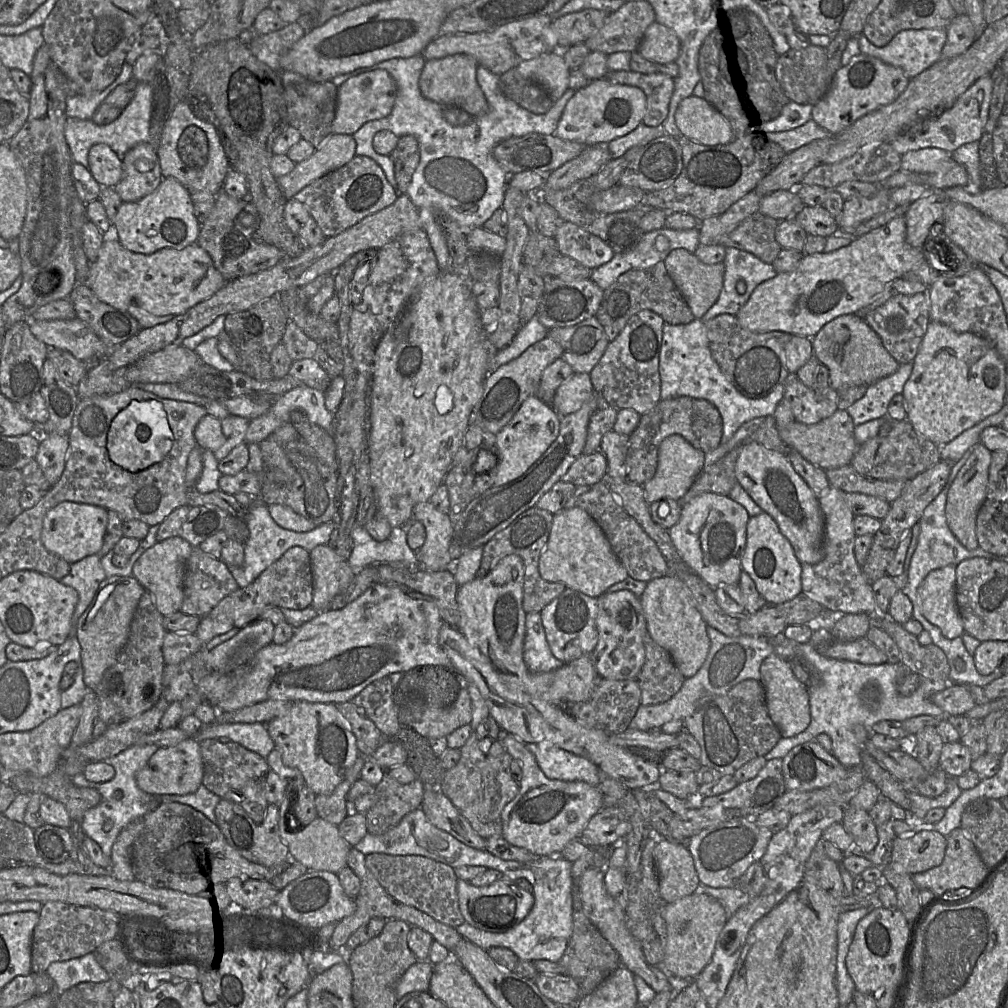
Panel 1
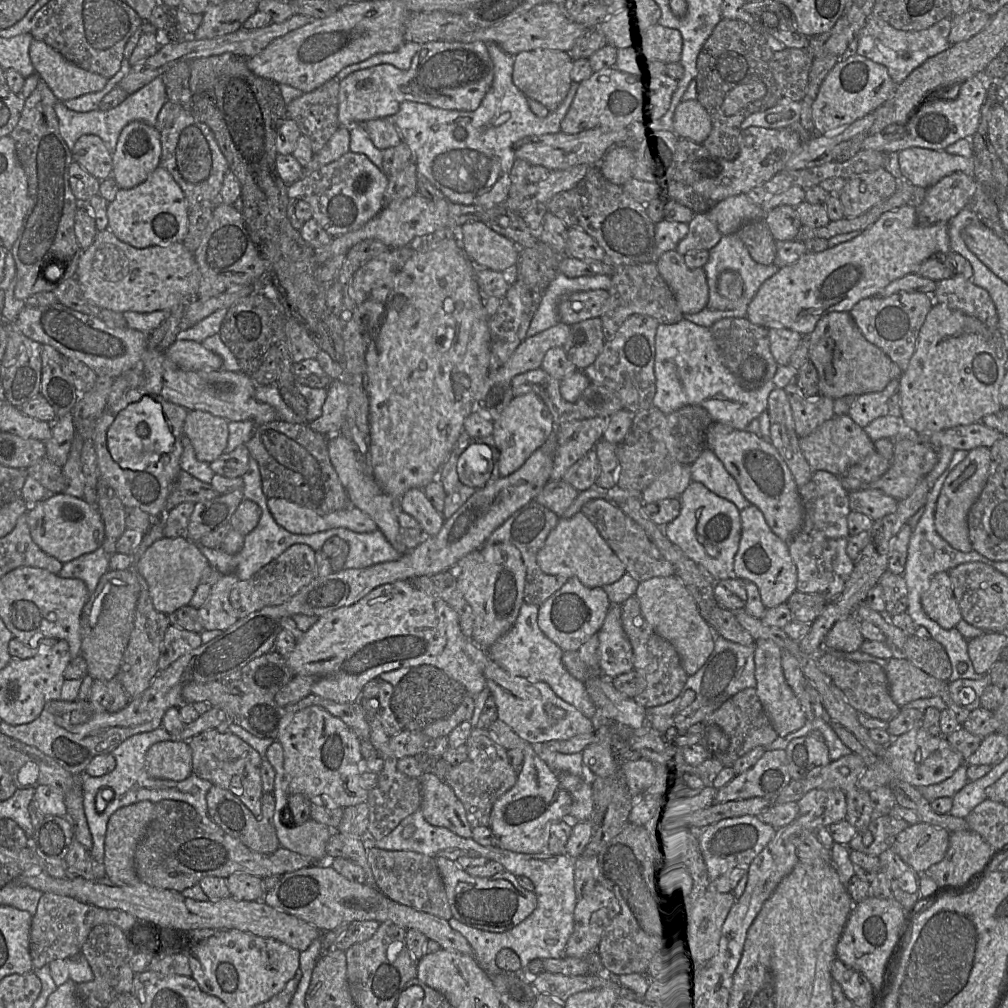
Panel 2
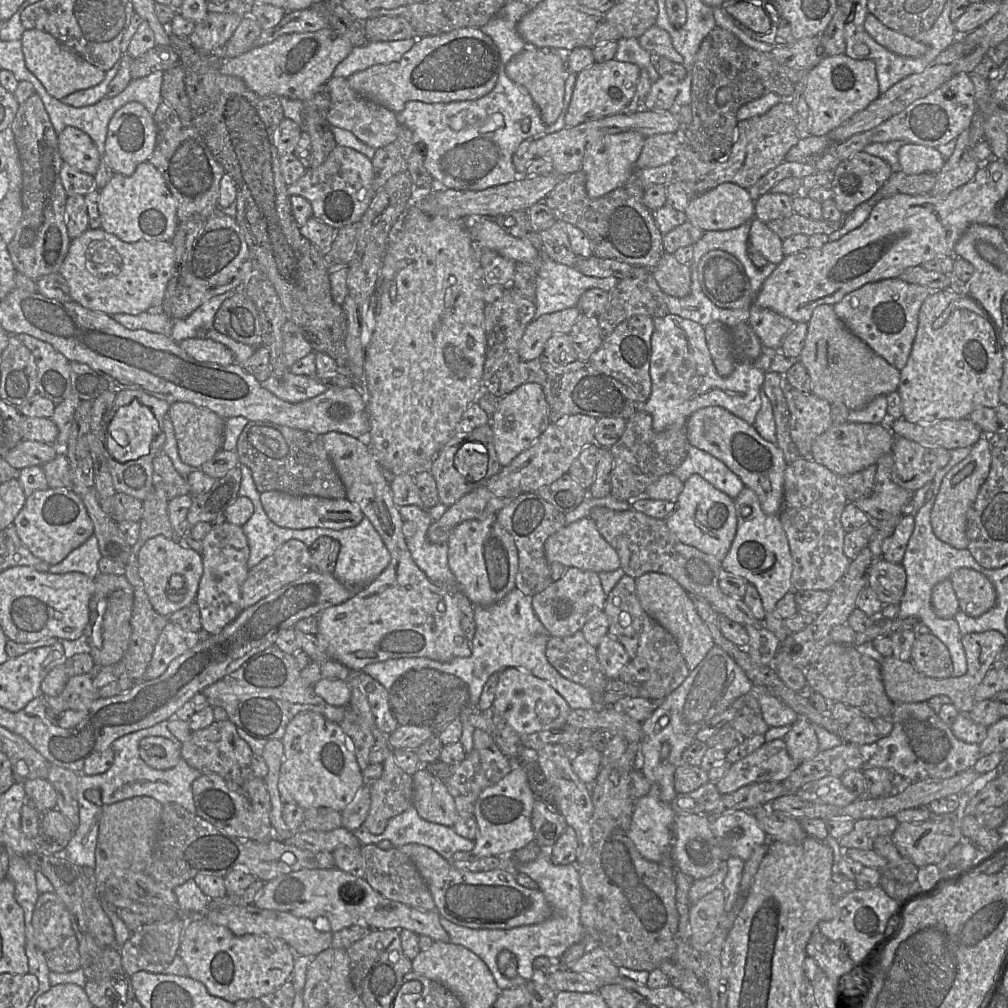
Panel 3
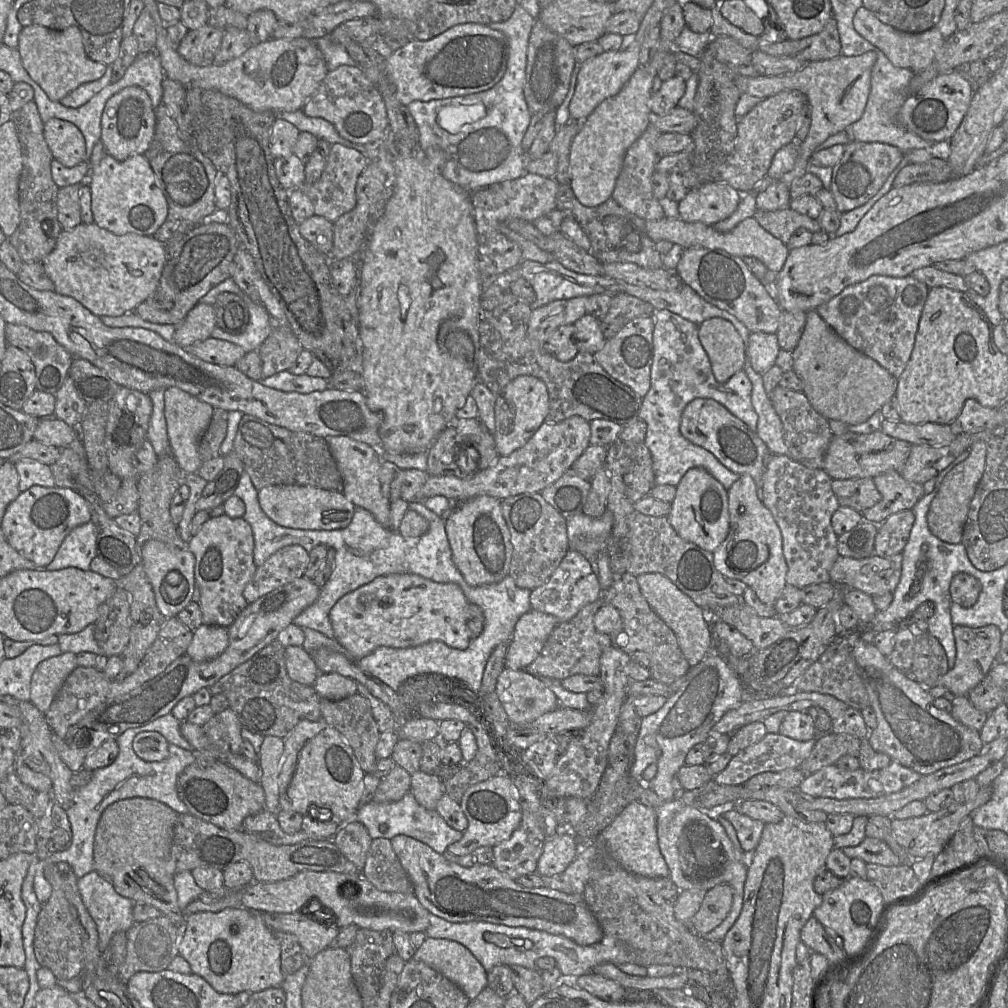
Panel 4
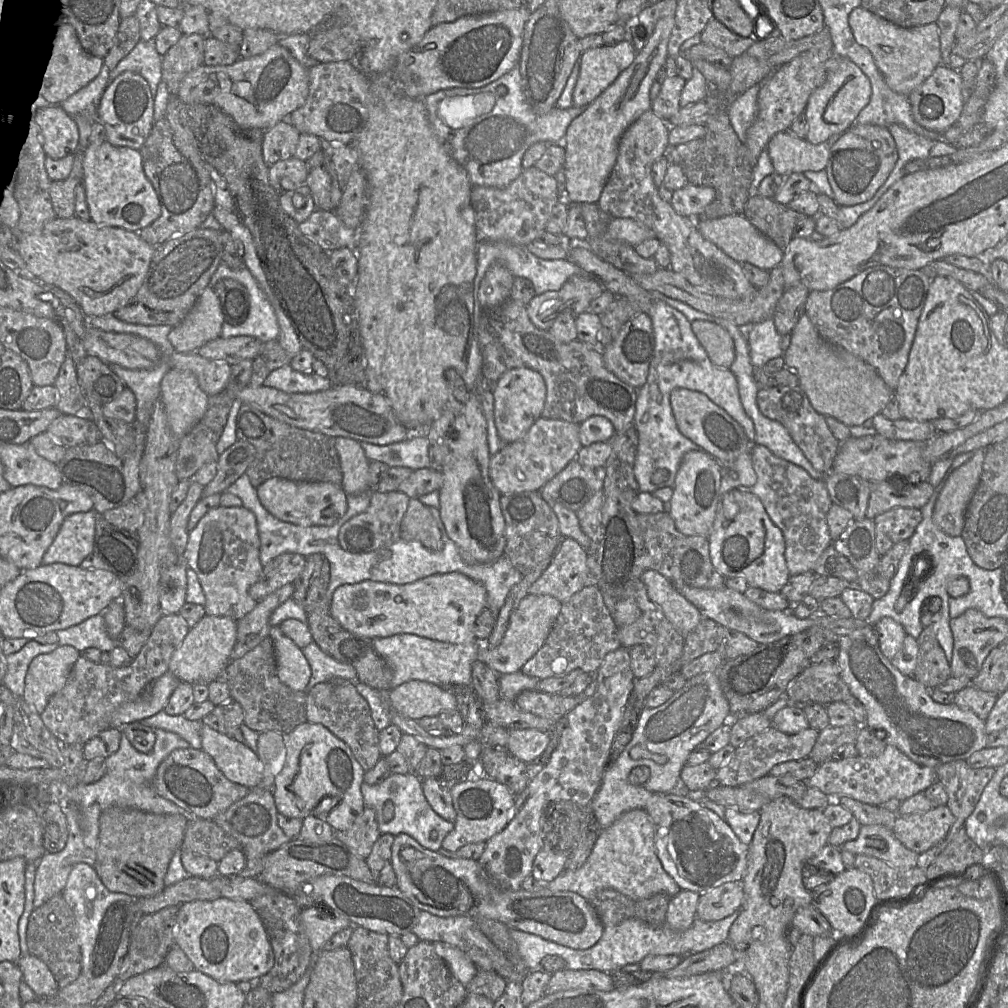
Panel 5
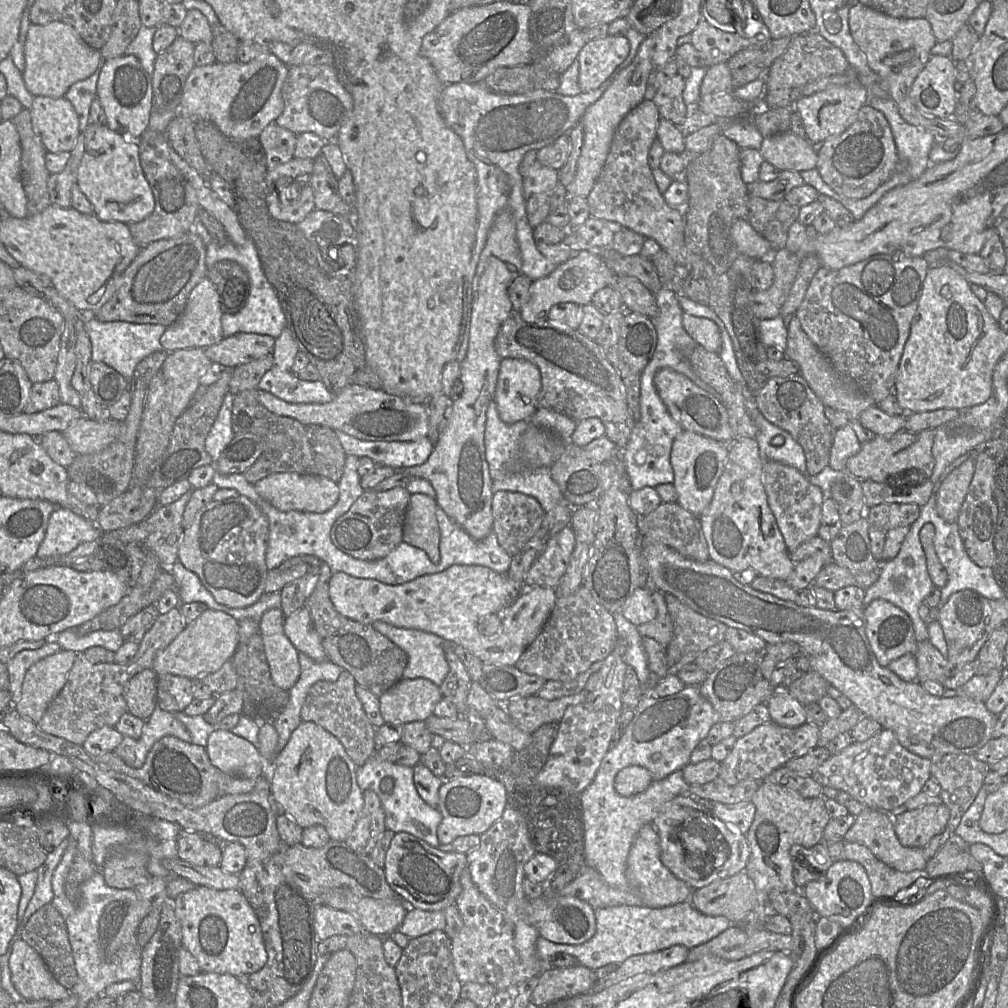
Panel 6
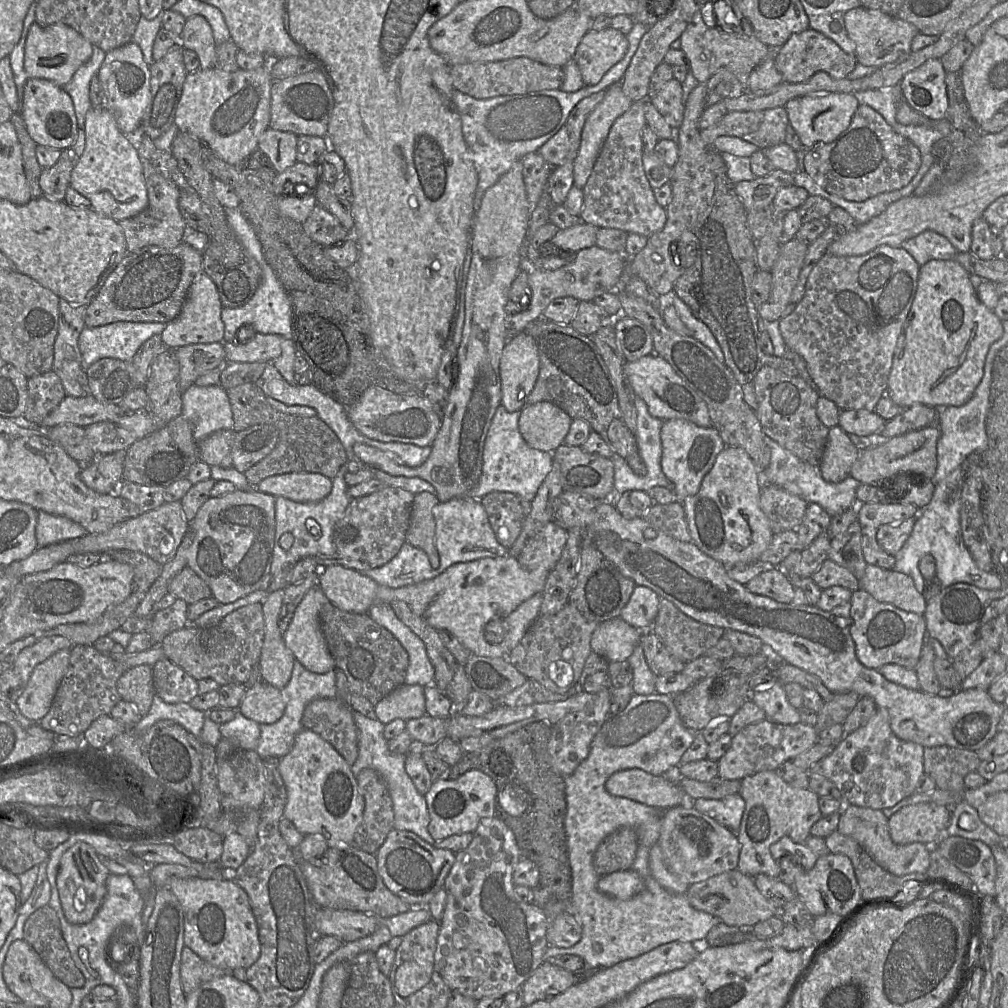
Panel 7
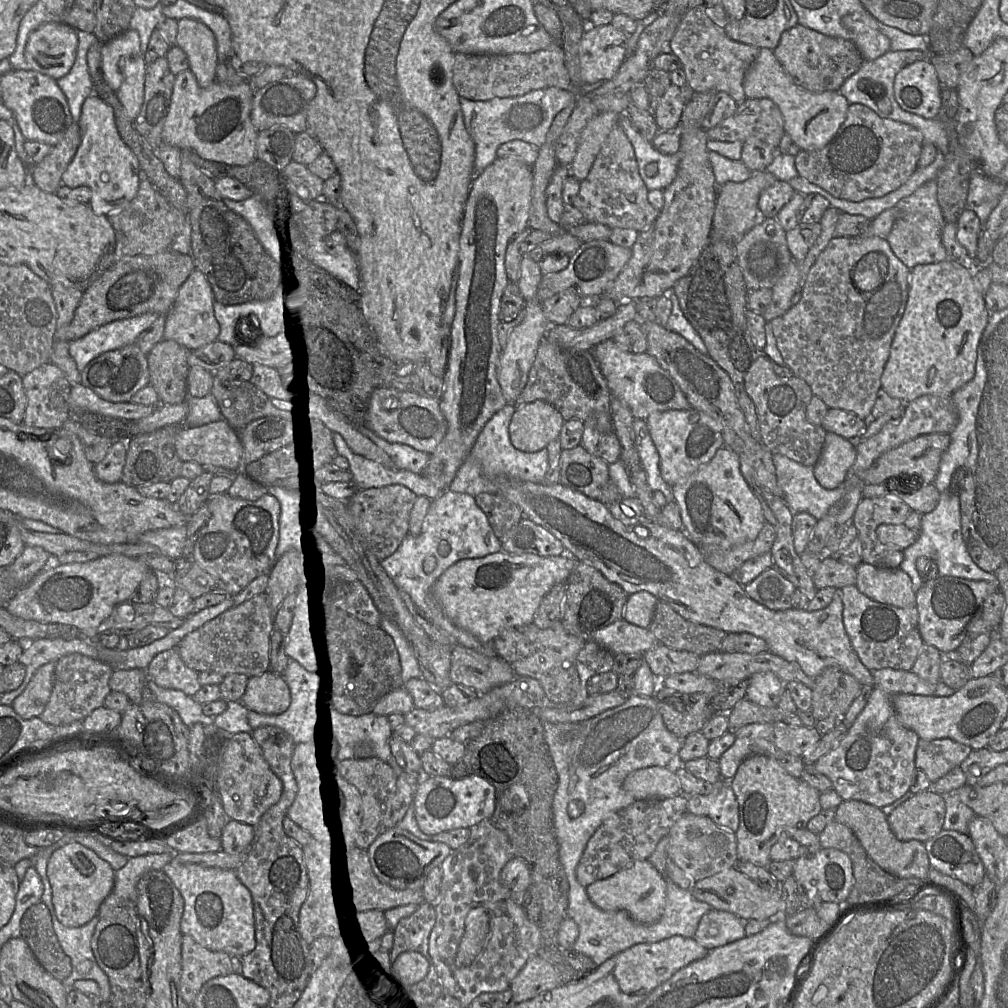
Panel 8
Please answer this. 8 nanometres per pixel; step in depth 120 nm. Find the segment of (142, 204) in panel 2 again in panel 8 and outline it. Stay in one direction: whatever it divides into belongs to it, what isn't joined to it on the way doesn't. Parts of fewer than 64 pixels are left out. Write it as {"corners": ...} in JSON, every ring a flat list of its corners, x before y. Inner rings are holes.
{"corners":[[95,92,84,100,77,123,81,143,62,175,62,184,69,188,89,187,91,197,88,205,96,215,107,216,123,208,136,196,143,175,133,151,120,137,112,107]]}

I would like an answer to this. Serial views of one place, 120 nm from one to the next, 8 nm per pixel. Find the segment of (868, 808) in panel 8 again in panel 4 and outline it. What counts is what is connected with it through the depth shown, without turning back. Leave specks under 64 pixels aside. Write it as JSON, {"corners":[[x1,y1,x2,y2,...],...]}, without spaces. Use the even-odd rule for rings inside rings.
{"corners":[[865,837,858,846,845,847,841,850,849,859,857,858,866,864,878,864,886,867,901,865,900,859,890,847,876,838]]}

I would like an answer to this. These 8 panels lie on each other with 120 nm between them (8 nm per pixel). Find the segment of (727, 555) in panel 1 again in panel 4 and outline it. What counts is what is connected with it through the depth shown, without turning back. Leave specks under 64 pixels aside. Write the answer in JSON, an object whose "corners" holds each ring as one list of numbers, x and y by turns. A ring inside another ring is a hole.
{"corners":[[691,468,676,486,676,495,667,518,681,538,714,552,730,529,727,490,705,469]]}

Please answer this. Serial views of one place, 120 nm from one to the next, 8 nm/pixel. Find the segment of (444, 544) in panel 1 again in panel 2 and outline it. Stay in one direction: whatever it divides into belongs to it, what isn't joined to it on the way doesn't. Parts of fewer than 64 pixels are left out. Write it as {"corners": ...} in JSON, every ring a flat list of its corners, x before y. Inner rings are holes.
{"corners":[[420,488,408,490,397,502,397,508,418,521,424,536,437,535,445,522,442,513,436,511]]}

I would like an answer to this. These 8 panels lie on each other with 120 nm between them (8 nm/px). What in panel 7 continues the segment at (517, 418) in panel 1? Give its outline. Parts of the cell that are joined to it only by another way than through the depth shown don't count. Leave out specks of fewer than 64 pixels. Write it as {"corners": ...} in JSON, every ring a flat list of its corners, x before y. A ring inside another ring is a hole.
{"corners":[[521,331,507,340,499,365,501,405,508,412,521,411,539,374,539,355,535,340]]}

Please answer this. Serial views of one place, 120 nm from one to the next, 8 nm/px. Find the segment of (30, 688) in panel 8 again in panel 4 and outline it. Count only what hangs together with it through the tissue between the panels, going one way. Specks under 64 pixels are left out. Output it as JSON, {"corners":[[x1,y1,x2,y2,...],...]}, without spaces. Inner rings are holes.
{"corners":[[71,652,46,659,36,667,31,679,30,701,41,713,46,713,76,667,77,655]]}

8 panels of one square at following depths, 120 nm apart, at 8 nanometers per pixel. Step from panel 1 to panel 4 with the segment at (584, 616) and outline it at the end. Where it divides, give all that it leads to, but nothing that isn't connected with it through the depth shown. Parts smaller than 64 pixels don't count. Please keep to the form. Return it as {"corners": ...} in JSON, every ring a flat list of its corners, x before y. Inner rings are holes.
{"corners":[[568,549,559,566,541,586,531,590,532,609,553,615,560,622,569,621,585,605,602,598,598,577,592,571,590,562,579,552]]}

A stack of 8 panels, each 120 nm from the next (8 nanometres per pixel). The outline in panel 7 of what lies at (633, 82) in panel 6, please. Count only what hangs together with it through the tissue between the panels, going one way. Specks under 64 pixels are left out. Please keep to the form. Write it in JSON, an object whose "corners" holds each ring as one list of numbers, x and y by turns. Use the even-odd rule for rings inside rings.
{"corners":[[621,82,605,91,603,100,585,120,580,146,573,161,573,185,580,189,585,186,614,121,633,103,623,93]]}

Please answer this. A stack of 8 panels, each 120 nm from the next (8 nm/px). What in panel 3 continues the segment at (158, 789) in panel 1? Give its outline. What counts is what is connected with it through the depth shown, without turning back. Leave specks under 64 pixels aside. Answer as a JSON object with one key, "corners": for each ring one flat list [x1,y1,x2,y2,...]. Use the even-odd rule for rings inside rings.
{"corners":[[159,736,143,738,139,743,139,753,147,765,157,770,171,769,182,758,180,745]]}

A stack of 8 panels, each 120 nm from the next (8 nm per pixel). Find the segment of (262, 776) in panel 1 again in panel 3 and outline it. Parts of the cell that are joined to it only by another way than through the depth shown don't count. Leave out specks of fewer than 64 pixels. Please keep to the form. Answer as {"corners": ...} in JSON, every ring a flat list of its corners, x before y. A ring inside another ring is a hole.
{"corners":[[228,719,214,721,208,727,192,732,190,738,182,744,181,756,201,774,218,774,234,790,242,790,244,783,254,777,251,767,253,752,239,736,237,727]]}

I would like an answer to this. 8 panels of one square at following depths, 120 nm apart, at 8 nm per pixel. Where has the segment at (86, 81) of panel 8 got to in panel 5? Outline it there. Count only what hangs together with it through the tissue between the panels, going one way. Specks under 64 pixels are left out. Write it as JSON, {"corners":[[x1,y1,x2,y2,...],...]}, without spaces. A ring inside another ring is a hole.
{"corners":[[103,65,93,81,68,98,63,104,64,110,70,116,85,116,96,120,101,96,108,85,109,74,110,70]]}

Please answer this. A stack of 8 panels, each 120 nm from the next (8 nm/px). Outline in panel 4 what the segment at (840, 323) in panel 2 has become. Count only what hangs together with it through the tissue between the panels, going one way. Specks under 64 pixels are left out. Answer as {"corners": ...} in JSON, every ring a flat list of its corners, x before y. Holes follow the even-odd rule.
{"corners":[[813,309,806,313,806,324,798,345,792,351,793,370,803,382,803,393,823,417,858,425,895,396,897,378,879,363,857,351,839,337]]}

